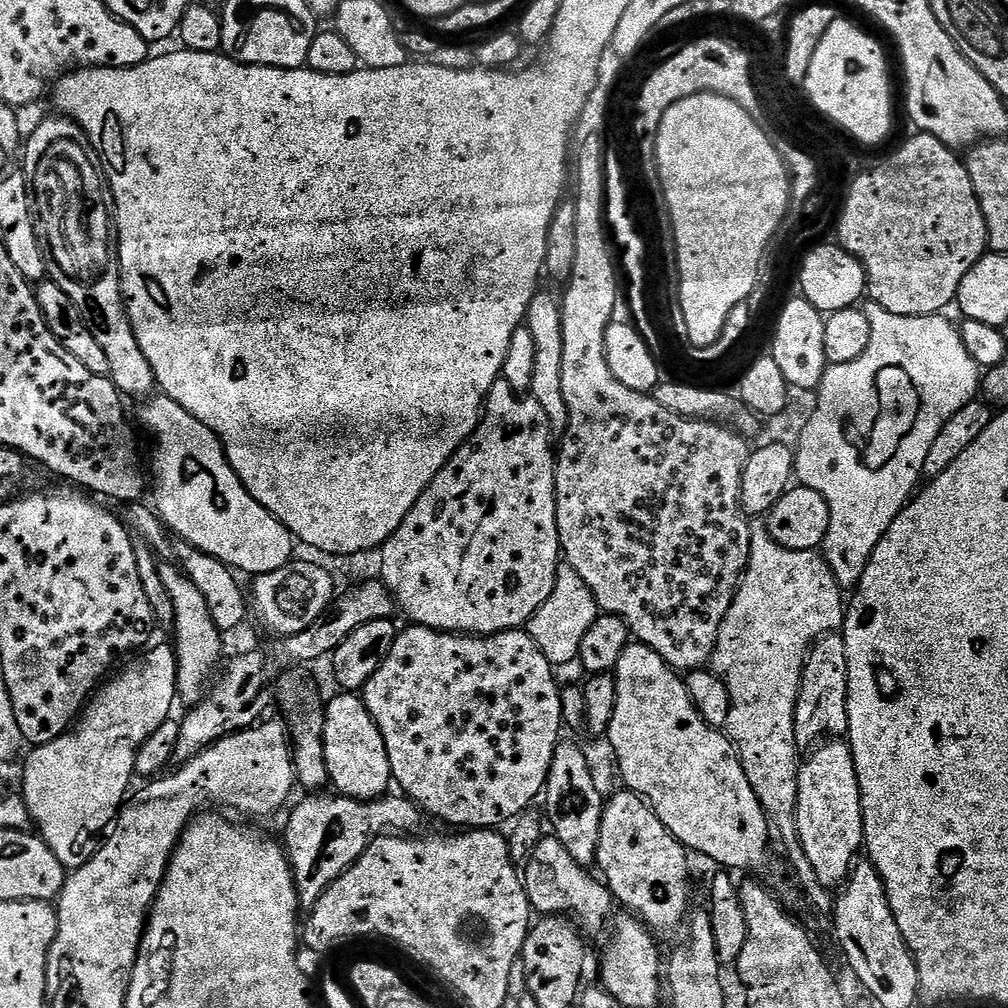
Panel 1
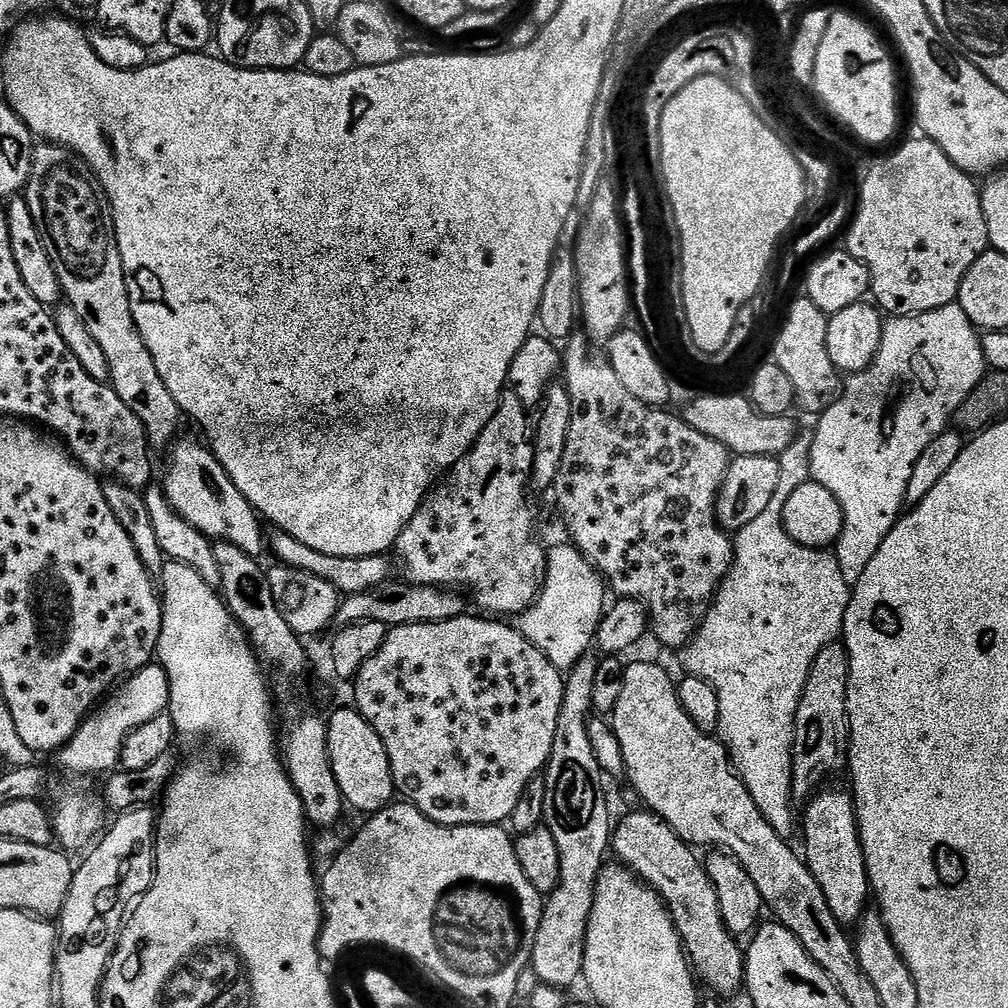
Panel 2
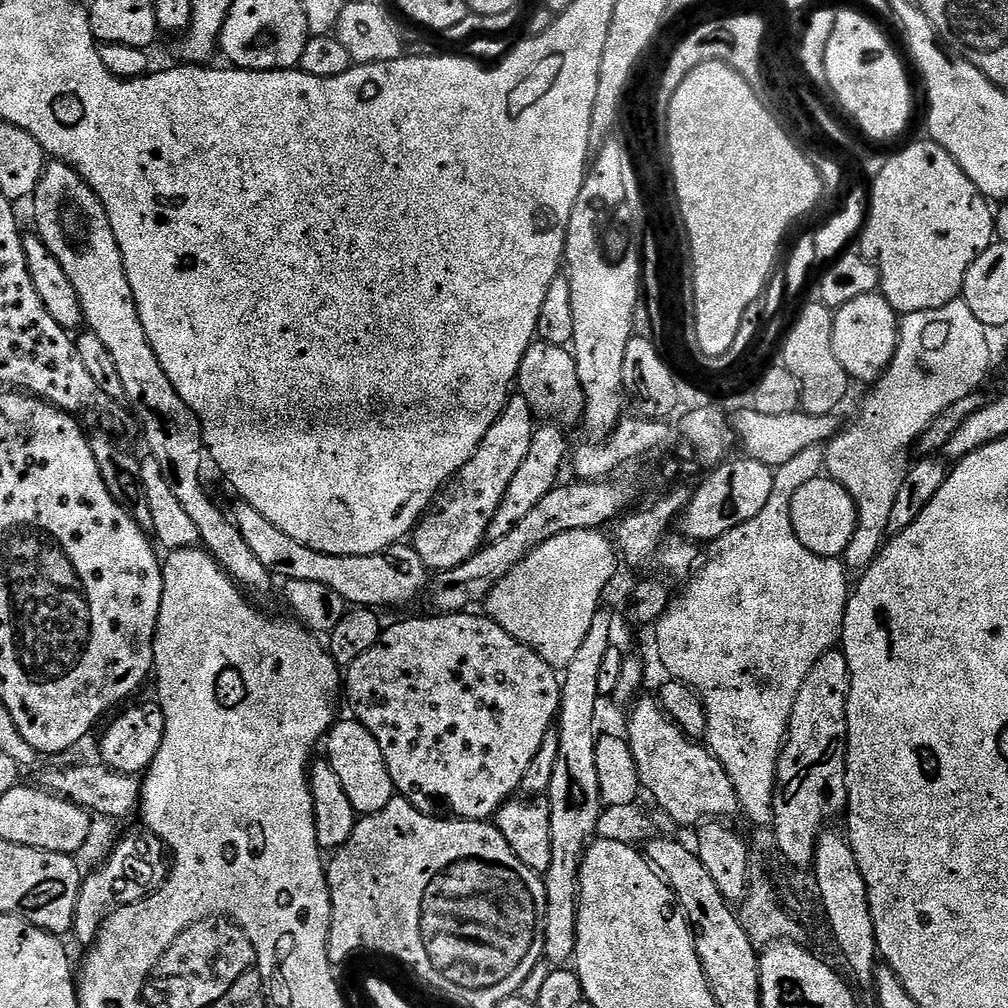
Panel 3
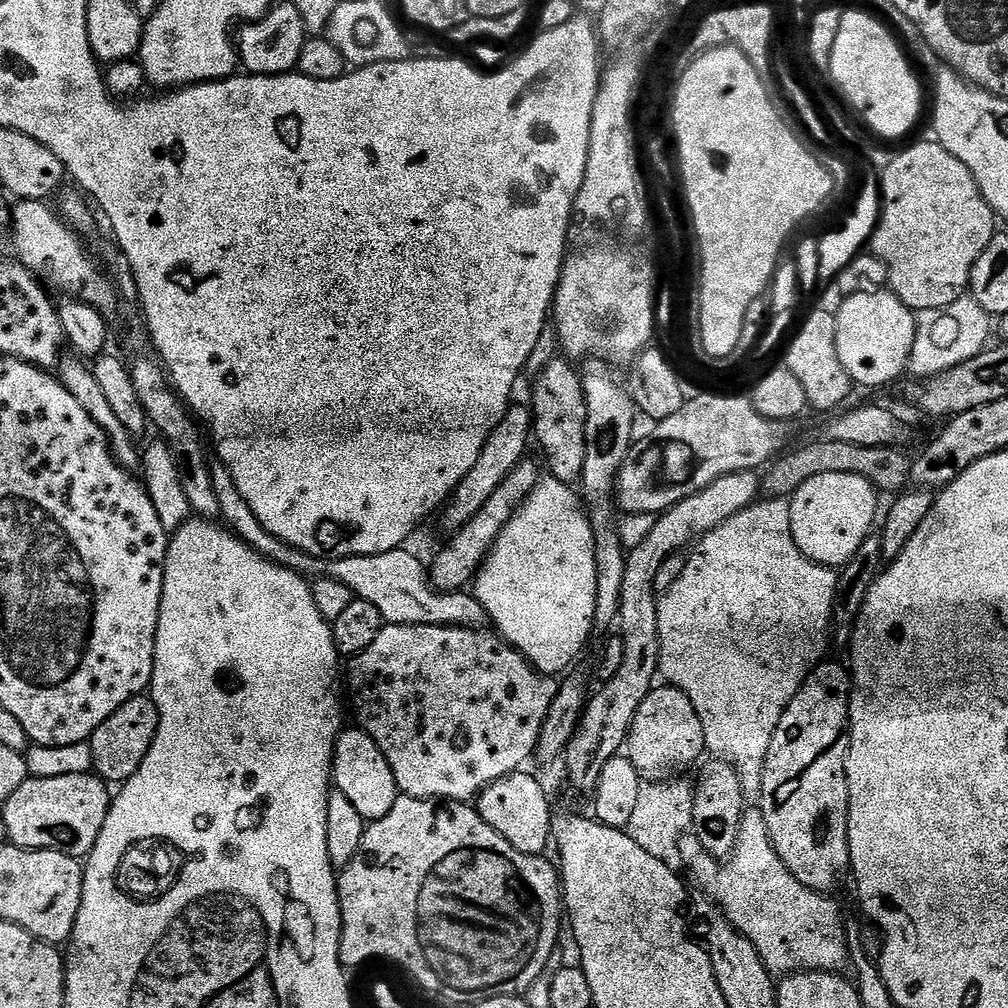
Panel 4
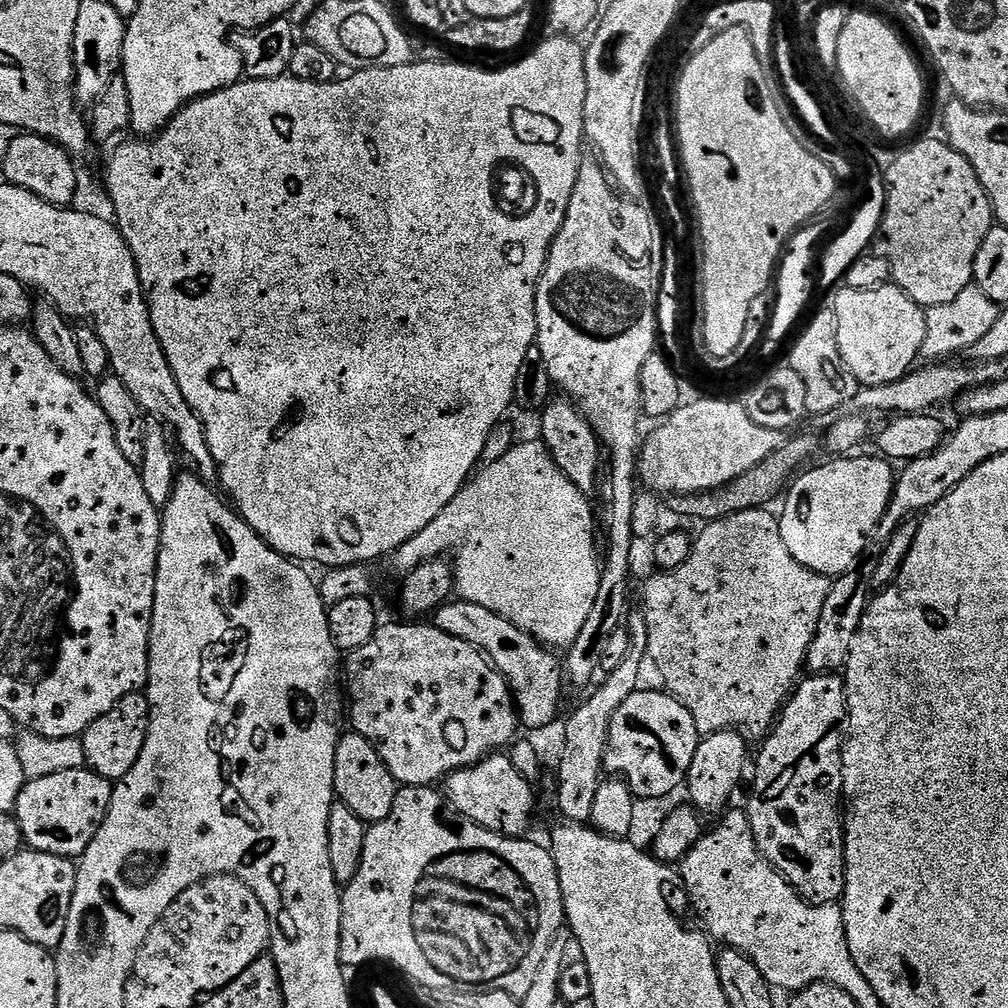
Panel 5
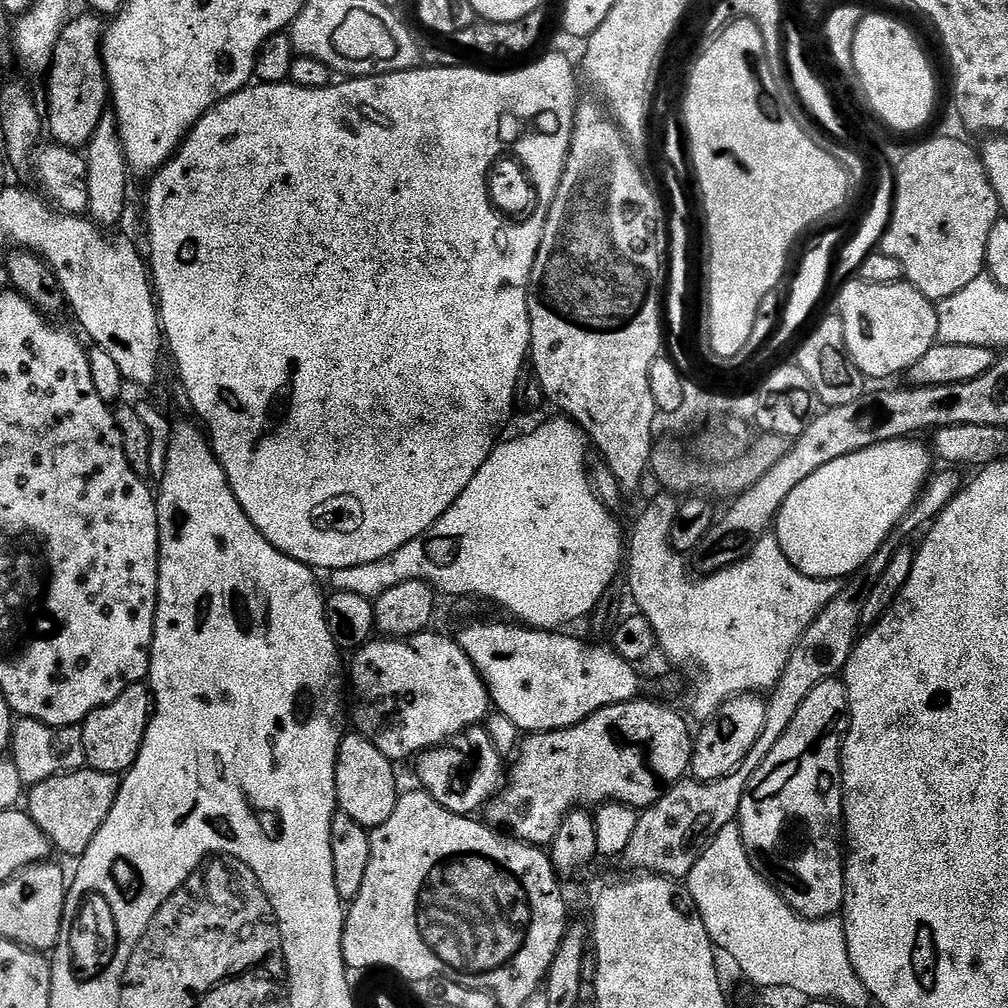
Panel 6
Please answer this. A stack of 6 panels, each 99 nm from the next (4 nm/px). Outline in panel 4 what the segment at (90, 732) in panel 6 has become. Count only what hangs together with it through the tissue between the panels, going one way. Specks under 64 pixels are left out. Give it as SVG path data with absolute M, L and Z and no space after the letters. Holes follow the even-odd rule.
M151 695L131 696L102 726L94 730L91 738L92 766L95 775L112 786L123 785L142 766L158 730L158 710ZM116 784L116 785L115 785Z

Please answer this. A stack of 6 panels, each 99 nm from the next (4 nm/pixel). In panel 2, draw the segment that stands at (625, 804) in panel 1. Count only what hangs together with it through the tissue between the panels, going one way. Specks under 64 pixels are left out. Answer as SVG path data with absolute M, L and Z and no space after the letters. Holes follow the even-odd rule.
M651 810L632 812L629 816L619 817L610 841L611 851L616 852L615 859L627 868L633 876L640 877L648 887L654 889L664 900L668 913L672 915L674 926L678 930L680 940L688 954L688 959L695 975L704 980L720 996L732 996L745 987L744 957L745 949L741 941L726 930L726 922L722 922L722 910L718 910L718 894L714 890L714 882L710 882L707 870L704 869L701 857L696 857L693 849L682 839L662 817Z

